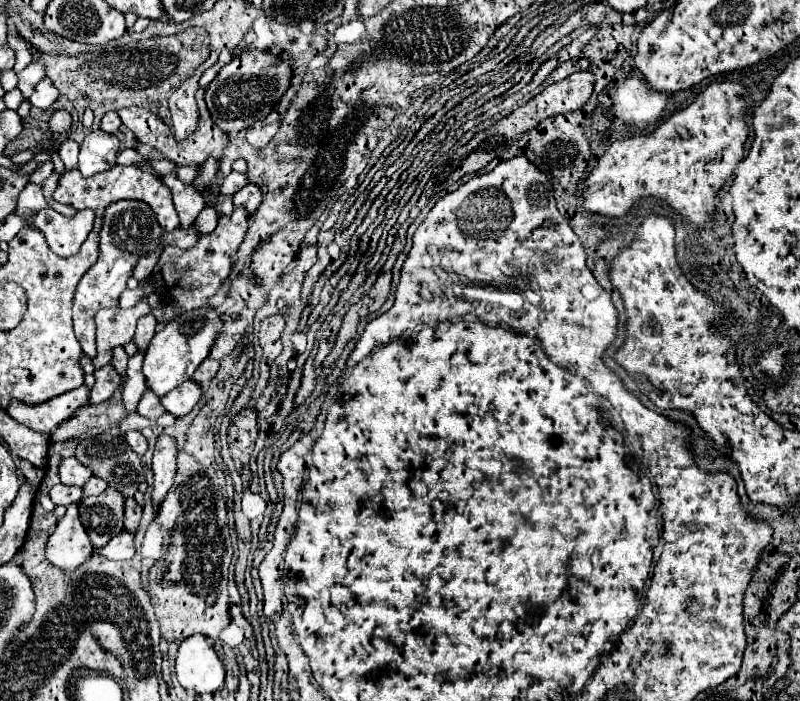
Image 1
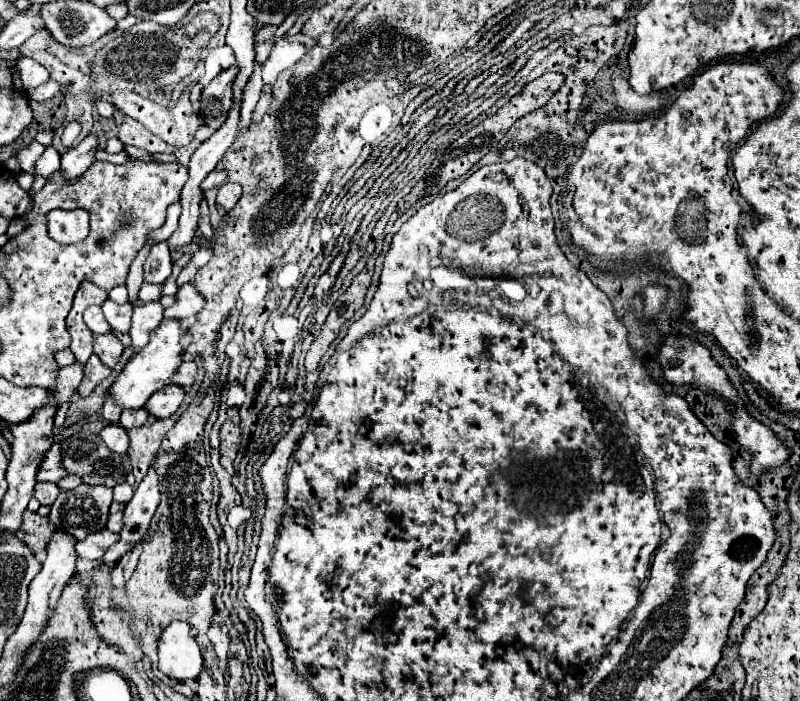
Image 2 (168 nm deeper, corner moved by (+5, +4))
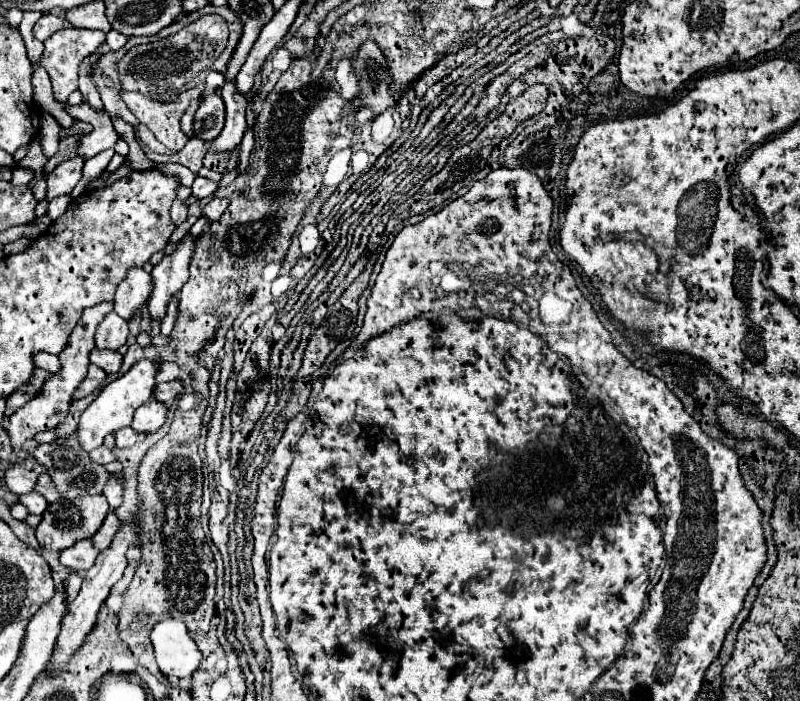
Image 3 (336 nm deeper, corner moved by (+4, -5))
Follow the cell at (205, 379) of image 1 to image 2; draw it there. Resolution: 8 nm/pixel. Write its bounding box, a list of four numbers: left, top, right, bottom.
[173,361,197,389]

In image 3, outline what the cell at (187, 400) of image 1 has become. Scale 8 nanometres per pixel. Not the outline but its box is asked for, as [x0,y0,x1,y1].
[132,402,166,434]

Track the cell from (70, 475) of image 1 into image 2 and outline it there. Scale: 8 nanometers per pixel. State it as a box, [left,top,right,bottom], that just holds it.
[37,443,69,483]

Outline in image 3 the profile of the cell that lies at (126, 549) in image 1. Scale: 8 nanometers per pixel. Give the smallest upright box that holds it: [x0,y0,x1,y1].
[60,540,98,572]

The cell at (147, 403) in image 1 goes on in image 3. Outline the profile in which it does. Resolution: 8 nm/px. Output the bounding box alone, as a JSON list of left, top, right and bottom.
[114,426,138,448]

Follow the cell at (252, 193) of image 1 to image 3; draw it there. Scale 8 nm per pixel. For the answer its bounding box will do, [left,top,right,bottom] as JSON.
[202,198,228,222]

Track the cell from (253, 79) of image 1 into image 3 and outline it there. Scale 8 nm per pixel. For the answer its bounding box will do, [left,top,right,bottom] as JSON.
[194,94,224,140]

